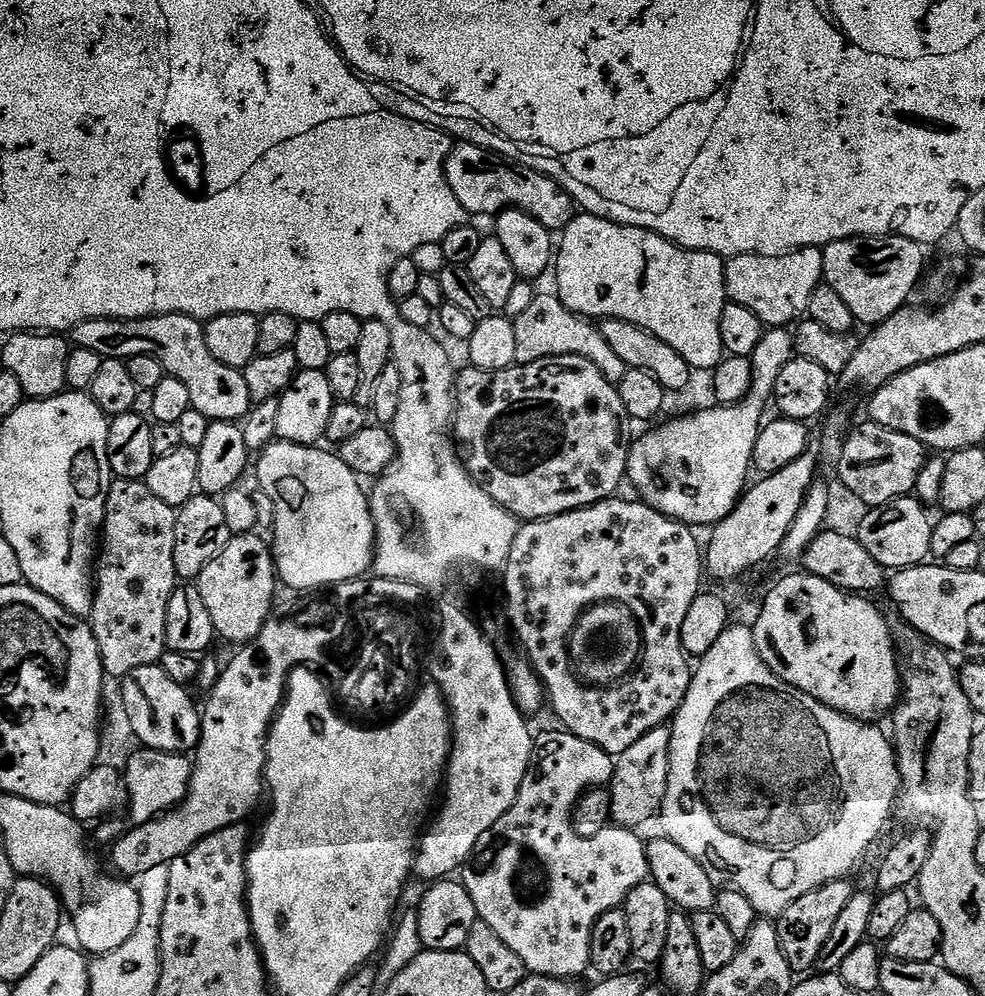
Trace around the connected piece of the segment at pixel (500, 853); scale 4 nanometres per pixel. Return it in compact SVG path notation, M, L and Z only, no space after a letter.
M567 730L559 731L544 732L540 737L538 735L535 737L532 746L532 760L522 778L518 798L514 798L514 806L510 806L510 810L506 810L506 814L502 814L502 818L498 818L498 822L477 842L476 851L468 857L468 862L462 869L462 875L464 875L462 883L474 902L477 917L487 922L496 931L498 938L502 938L502 942L506 942L506 946L510 946L510 950L514 950L514 954L518 954L518 958L522 958L522 962L526 962L529 973L570 980L580 978L584 971L592 968L592 935L598 918L602 918L602 914L606 914L610 910L621 907L624 899L630 894L630 890L634 890L634 886L643 884L649 879L648 850L645 841L643 839L640 841L641 833L631 828L609 826L603 828L598 834L594 834L594 838L578 838L578 834L574 834L574 830L570 826L570 810L577 792L580 792L580 788L584 788L584 784L595 788L611 785L616 766L613 757L598 746L594 746L594 742L586 742Z

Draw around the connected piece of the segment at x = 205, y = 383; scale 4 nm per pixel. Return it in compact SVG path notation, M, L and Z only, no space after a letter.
M160 312L155 315L144 316L141 320L123 320L123 318L114 320L87 320L72 328L70 339L73 341L71 343L82 350L96 351L106 360L122 360L127 362L132 356L150 354L150 358L158 358L158 362L162 362L167 375L178 378L178 382L186 385L186 391L190 394L192 411L202 414L209 422L218 420L243 421L244 417L248 415L253 407L250 389L246 386L244 373L239 368L231 368L222 362L218 362L218 358L214 358L214 354L210 354L210 350L206 347L204 324L201 321L189 316L183 316L177 312Z

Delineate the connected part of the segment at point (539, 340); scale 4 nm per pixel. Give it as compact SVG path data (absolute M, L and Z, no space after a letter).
M537 294L530 307L521 316L515 317L516 363L538 362L547 356L581 356L594 362L611 384L619 384L629 370L626 362L618 358L618 353L606 343L606 338L602 338L599 327L591 319L569 310L559 295L551 295Z

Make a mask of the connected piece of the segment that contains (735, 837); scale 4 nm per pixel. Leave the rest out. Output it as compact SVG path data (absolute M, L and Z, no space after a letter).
M726 634L710 646L705 656L699 657L692 673L690 690L684 699L683 709L676 713L670 721L672 737L670 738L670 778L666 786L666 798L662 809L663 831L690 858L698 858L698 862L710 874L710 878L718 886L731 886L736 888L754 906L754 910L764 918L778 918L802 894L810 894L818 886L831 880L842 880L849 875L848 871L864 856L864 851L880 836L880 831L888 824L892 816L892 808L897 807L898 797L902 791L900 786L900 771L896 765L896 750L890 739L889 733L884 732L872 722L857 720L854 716L847 716L844 712L834 710L782 682L762 662L758 654L755 635L732 636Z

